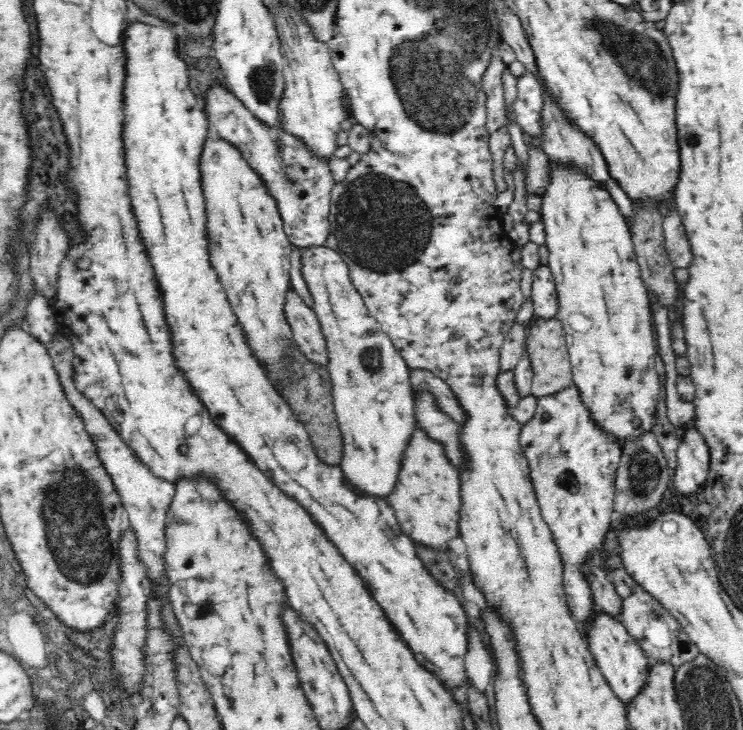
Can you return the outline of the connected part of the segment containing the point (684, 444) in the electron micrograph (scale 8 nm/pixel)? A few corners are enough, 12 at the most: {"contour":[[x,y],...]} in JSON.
{"contour":[[696,428],[682,435],[672,484],[694,498],[710,456]]}

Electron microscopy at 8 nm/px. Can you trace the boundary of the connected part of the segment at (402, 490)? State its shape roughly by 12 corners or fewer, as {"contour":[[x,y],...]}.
{"contour":[[420,430],[387,503],[432,552],[461,536],[461,476]]}

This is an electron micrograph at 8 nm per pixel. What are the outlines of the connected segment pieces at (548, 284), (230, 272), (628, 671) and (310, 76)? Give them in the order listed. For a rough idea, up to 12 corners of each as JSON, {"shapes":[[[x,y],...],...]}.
{"shapes":[[[548,265],[533,271],[531,300],[539,319],[556,319],[559,298]],[[240,151],[201,156],[211,263],[287,402],[290,244]],[[600,612],[588,641],[626,706],[654,662],[620,621]],[[290,9],[279,125],[328,165],[349,112],[329,48]]]}

